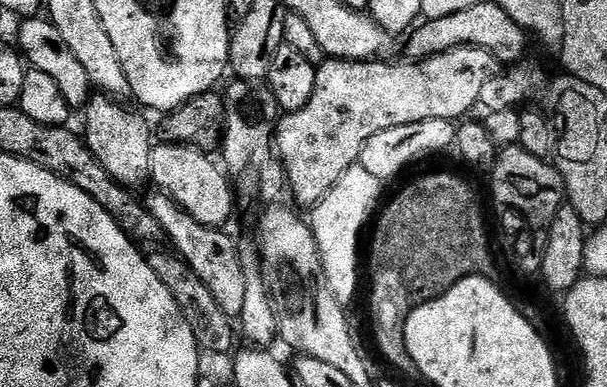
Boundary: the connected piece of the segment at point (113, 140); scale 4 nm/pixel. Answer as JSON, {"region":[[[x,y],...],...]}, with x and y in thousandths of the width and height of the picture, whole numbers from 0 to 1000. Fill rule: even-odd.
{"region":[[[163,251],[155,256],[142,276],[142,349],[138,367],[153,403],[158,406],[166,429],[161,442],[171,437],[168,447],[168,494],[150,494],[145,501],[166,537],[175,537],[185,550],[206,543],[216,532],[214,509],[209,494],[193,468],[221,468],[244,421],[244,390],[234,382],[234,349],[227,341],[227,318],[221,310],[221,297],[214,287],[206,287],[199,276],[199,264],[181,251]]]}

